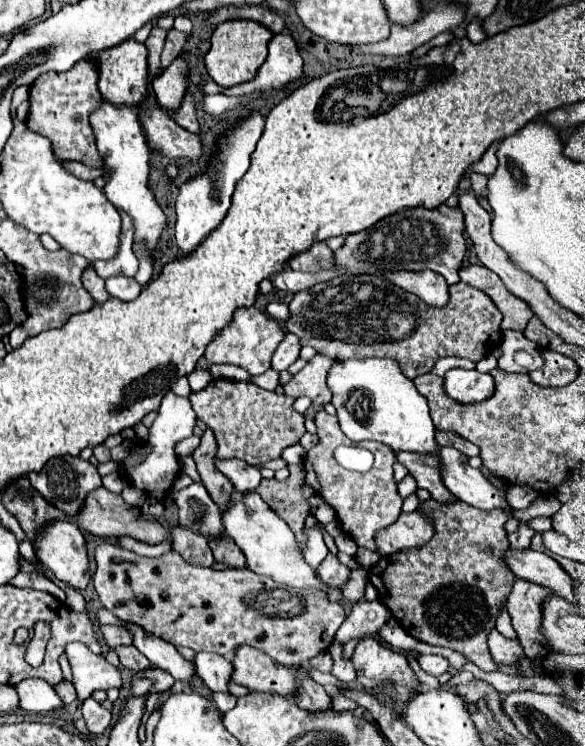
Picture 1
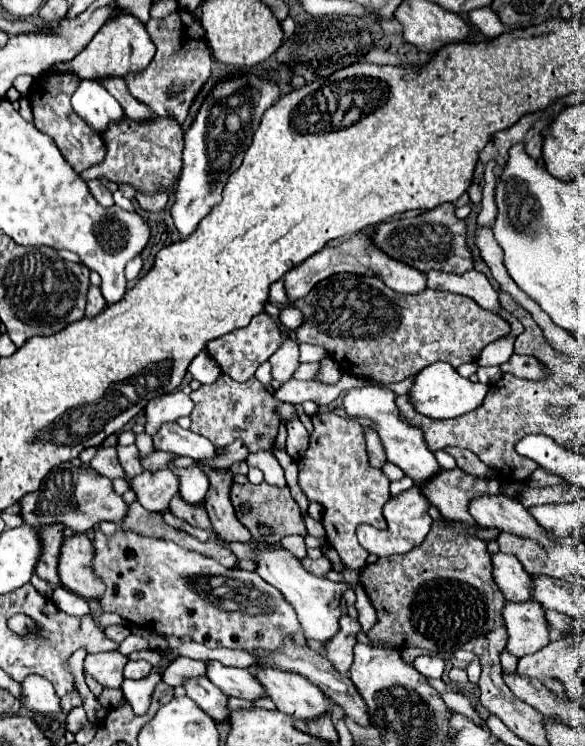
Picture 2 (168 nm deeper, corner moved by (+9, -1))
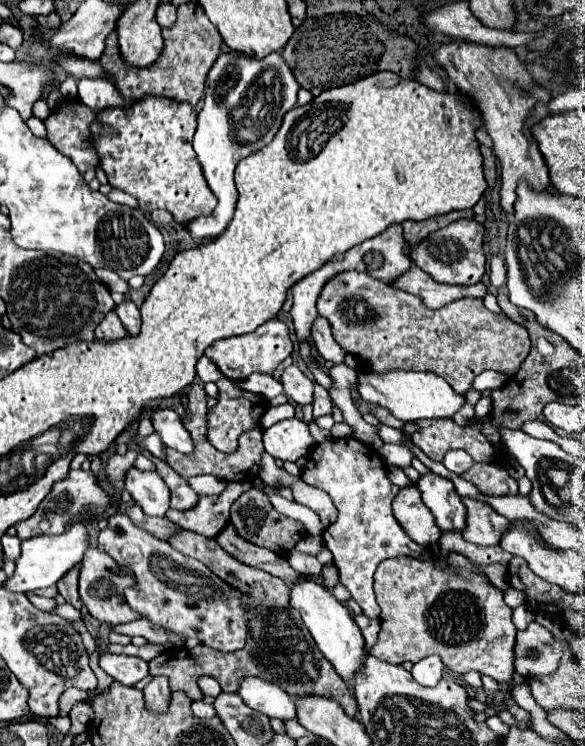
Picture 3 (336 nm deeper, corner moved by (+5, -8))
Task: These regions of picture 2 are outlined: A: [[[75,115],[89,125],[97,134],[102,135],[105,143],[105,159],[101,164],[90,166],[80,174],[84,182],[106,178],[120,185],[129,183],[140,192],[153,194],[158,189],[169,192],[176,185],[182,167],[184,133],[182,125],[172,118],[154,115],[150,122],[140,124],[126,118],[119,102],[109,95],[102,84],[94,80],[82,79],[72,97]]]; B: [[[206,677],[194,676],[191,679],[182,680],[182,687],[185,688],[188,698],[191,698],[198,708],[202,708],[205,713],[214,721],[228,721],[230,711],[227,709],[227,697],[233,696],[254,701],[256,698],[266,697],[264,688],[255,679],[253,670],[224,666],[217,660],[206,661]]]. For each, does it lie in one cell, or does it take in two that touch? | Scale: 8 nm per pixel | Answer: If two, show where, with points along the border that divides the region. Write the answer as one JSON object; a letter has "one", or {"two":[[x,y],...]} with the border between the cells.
{"A":{"two":[[125,118],[112,123],[103,132],[103,135]]},"B":{"two":[[205,677],[222,693],[228,696]]}}

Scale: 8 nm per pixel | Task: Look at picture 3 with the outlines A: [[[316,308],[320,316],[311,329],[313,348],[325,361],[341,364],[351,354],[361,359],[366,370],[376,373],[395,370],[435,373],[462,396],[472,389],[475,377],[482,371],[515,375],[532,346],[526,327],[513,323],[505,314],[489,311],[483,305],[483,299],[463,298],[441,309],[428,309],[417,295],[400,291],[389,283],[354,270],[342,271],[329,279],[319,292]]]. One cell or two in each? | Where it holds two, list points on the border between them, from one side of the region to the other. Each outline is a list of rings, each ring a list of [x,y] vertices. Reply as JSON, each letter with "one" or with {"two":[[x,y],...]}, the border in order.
{"A":{"two":[[319,316],[328,320],[332,338],[348,353]]}}

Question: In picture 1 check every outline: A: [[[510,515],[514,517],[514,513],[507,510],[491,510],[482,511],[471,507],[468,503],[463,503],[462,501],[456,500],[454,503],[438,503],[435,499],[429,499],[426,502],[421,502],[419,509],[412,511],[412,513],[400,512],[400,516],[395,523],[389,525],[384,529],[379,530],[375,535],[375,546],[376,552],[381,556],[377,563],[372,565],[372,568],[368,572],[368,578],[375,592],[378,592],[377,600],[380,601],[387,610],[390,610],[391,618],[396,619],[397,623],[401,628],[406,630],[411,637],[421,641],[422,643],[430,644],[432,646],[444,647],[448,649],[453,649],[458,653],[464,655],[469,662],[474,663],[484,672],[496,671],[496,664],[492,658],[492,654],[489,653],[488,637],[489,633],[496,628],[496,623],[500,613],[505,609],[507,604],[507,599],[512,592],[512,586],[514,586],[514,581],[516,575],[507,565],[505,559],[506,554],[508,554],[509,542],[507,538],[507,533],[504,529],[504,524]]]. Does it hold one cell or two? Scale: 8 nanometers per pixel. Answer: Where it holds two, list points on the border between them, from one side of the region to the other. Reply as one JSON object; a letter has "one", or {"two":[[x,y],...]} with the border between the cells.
{"A":{"two":[[419,507],[433,520],[433,536],[422,546],[398,550],[381,557]]}}

